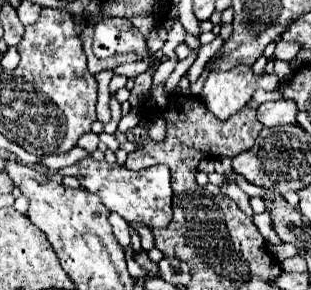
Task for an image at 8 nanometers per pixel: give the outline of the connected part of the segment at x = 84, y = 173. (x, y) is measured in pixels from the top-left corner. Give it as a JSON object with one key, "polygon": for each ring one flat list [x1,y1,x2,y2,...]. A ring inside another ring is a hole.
{"polygon":[[92,157,80,159,70,167,62,167,60,175,70,175,80,181,80,185,98,193,104,205,124,217,128,223,140,223,146,227,168,227,172,221,172,187,170,187,170,171,166,165,152,165,142,171,130,171,120,165,108,165,106,161,94,161]]}

